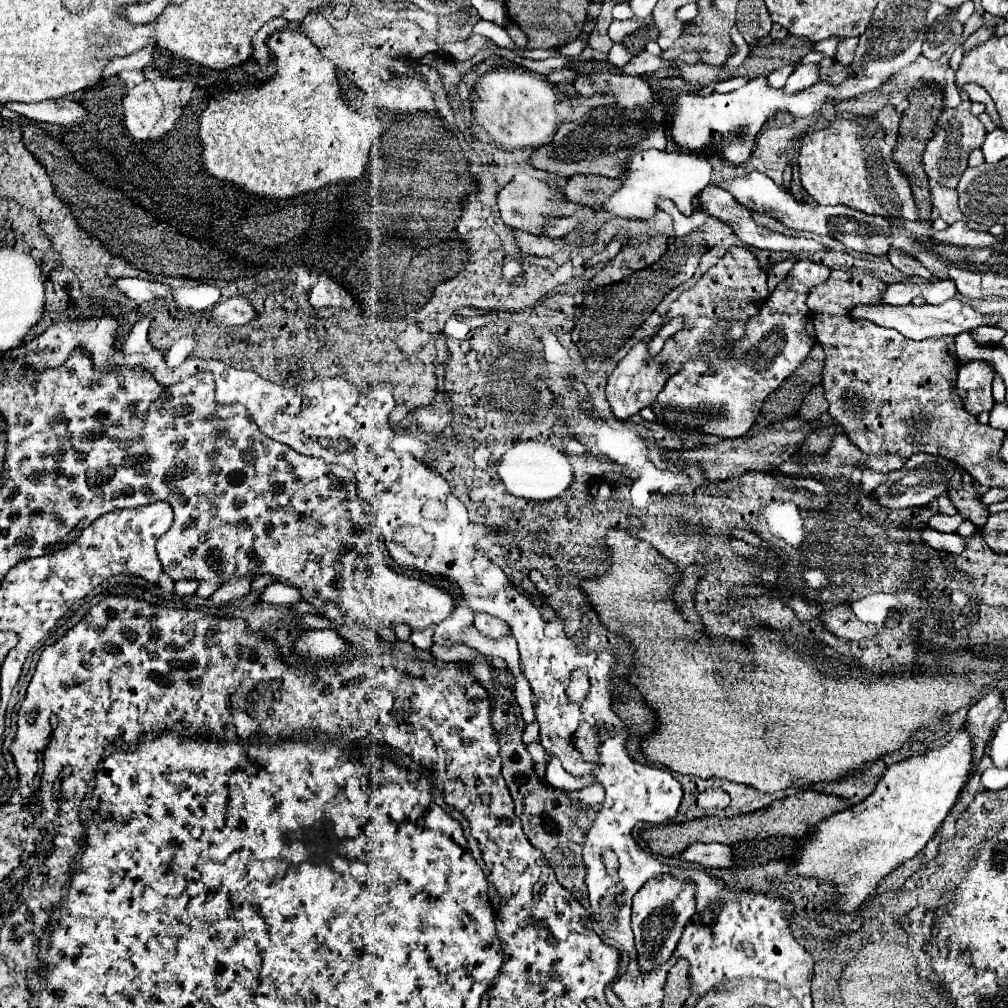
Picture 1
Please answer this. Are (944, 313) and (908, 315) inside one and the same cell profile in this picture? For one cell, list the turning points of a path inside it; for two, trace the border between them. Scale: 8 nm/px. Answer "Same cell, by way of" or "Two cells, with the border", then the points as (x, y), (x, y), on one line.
Same cell, by way of (926, 313)

